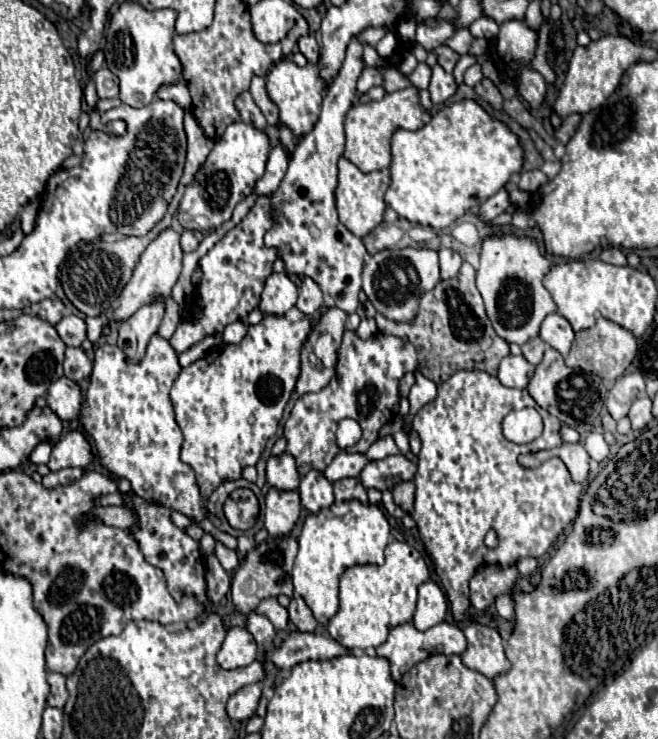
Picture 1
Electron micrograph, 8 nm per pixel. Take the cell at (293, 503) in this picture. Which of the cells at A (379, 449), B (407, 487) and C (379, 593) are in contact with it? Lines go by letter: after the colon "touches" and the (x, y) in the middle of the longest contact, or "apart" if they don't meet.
A: apart
B: apart
C: apart

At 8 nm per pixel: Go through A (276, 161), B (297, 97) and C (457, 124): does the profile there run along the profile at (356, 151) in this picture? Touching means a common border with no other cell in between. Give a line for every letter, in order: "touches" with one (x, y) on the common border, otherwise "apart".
A: apart
B: apart
C: touches (393, 133)

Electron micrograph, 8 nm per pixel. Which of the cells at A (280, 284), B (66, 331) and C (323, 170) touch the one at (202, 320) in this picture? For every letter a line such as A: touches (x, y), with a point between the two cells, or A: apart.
A: touches (262, 289)
B: apart
C: touches (269, 228)

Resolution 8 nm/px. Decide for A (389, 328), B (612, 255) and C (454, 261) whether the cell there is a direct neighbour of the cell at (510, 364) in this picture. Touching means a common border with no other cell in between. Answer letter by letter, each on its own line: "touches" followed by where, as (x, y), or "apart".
A: touches (500, 362)
B: apart
C: apart

